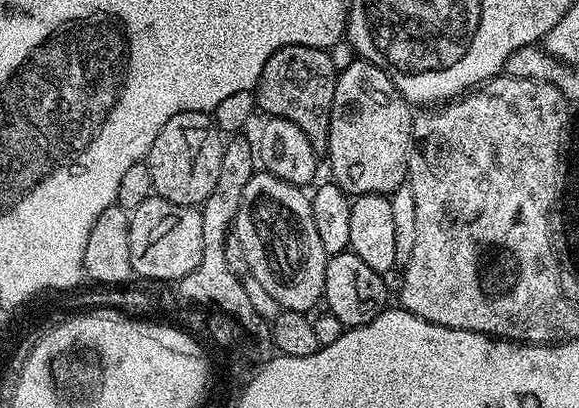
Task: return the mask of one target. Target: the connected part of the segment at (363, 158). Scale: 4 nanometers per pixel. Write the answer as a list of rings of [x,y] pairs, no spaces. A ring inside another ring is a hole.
[[[352,59],[348,66],[341,68],[336,74],[336,86],[334,87],[334,107],[330,111],[330,127],[328,128],[328,151],[326,160],[328,160],[328,169],[332,172],[331,180],[343,193],[349,195],[359,195],[362,193],[383,193],[392,195],[399,185],[405,184],[408,175],[408,159],[412,155],[414,148],[412,143],[412,122],[414,120],[413,106],[408,104],[407,99],[394,87],[390,75],[385,69],[380,69],[374,63],[363,59]]]

